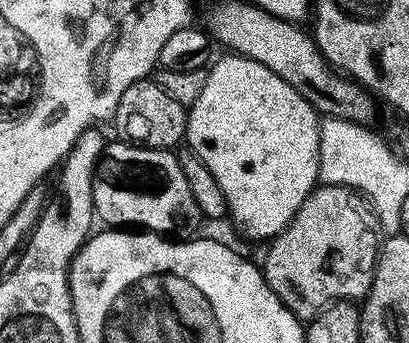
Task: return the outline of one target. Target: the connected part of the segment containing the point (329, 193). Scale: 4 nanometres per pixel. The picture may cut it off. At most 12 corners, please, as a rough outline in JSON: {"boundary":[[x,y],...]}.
{"boundary":[[319,185],[260,269],[300,320],[372,288],[380,227]]}

